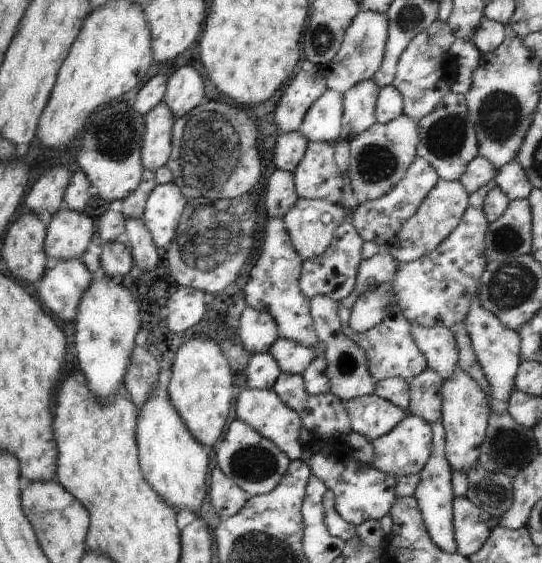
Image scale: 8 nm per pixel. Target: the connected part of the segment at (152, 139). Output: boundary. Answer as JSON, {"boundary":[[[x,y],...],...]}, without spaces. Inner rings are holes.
{"boundary":[[[165,104],[157,105],[144,117],[140,159],[144,170],[157,172],[169,162],[172,151],[172,126],[175,117]]]}

